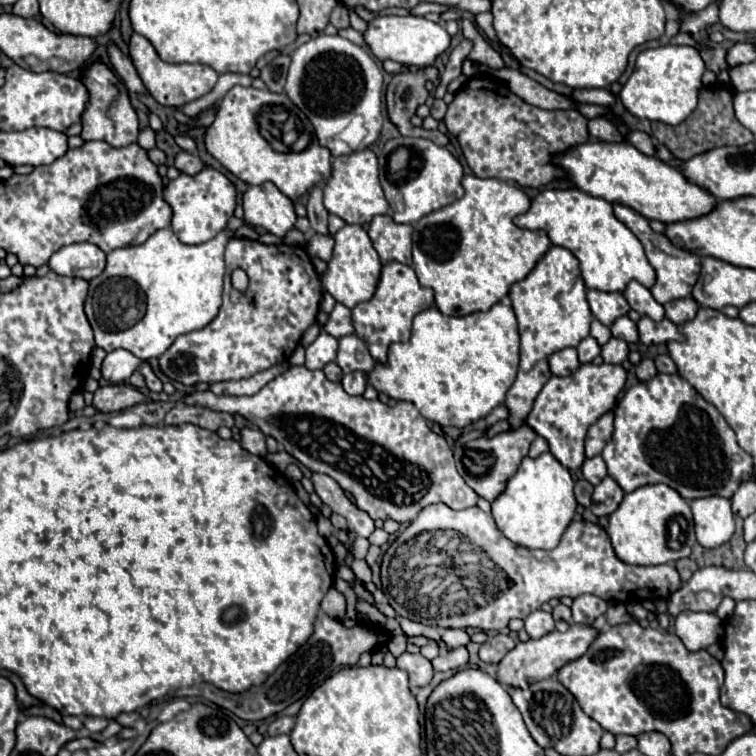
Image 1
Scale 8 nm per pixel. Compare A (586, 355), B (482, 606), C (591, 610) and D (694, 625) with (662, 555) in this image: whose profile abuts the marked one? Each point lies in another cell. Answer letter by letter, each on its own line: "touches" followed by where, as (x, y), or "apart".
A: apart
B: touches (628, 562)
C: apart
D: apart

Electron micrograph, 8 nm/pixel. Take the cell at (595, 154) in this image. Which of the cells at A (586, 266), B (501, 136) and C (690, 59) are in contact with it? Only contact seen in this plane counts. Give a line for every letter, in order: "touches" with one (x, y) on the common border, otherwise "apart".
A: touches (593, 195)
B: touches (574, 146)
C: apart

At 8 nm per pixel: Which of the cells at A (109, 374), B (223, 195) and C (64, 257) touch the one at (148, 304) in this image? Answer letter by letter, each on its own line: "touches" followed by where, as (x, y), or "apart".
A: touches (127, 350)
B: touches (197, 243)
C: touches (102, 270)

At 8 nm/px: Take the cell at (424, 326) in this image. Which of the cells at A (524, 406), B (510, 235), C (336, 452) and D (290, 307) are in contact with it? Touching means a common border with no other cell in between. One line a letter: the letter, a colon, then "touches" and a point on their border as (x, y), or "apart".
A: touches (519, 348)
B: touches (466, 314)
C: touches (415, 408)
D: apart

